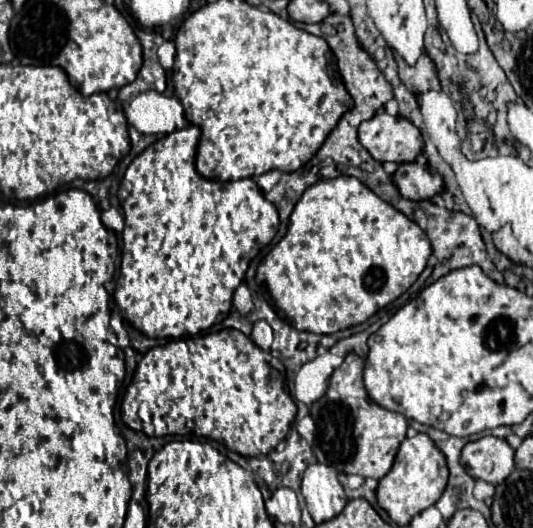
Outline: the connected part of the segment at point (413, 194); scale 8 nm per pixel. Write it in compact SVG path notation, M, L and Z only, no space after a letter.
M417 161L401 163L393 175L393 183L401 195L411 201L431 201L435 195L441 195L445 187L439 173L431 173L427 165Z

